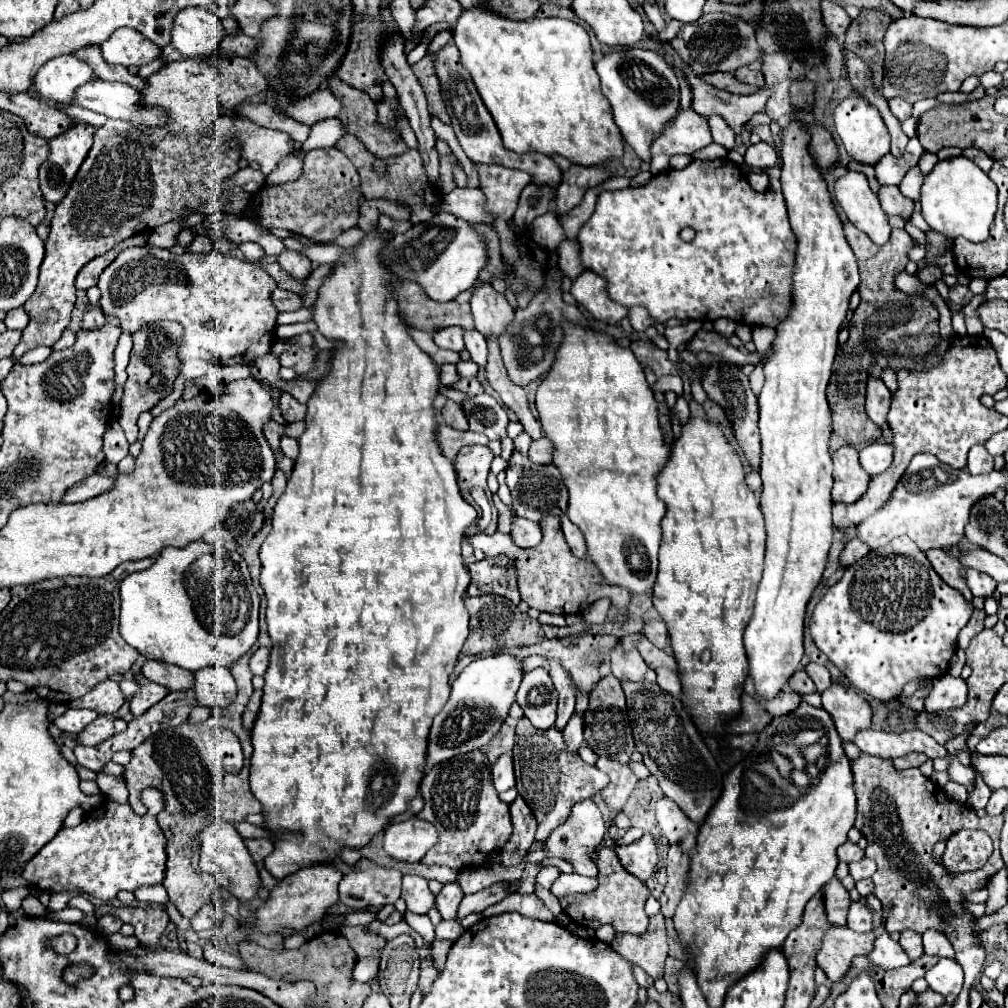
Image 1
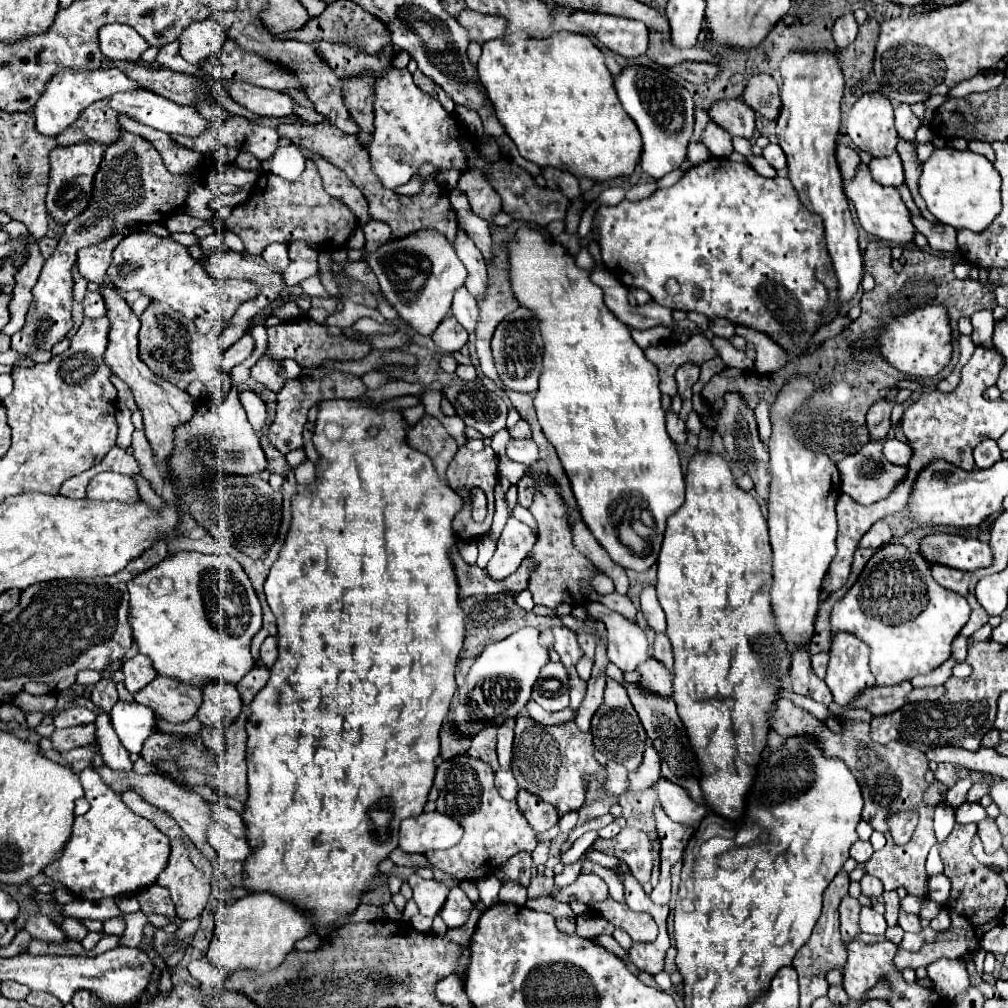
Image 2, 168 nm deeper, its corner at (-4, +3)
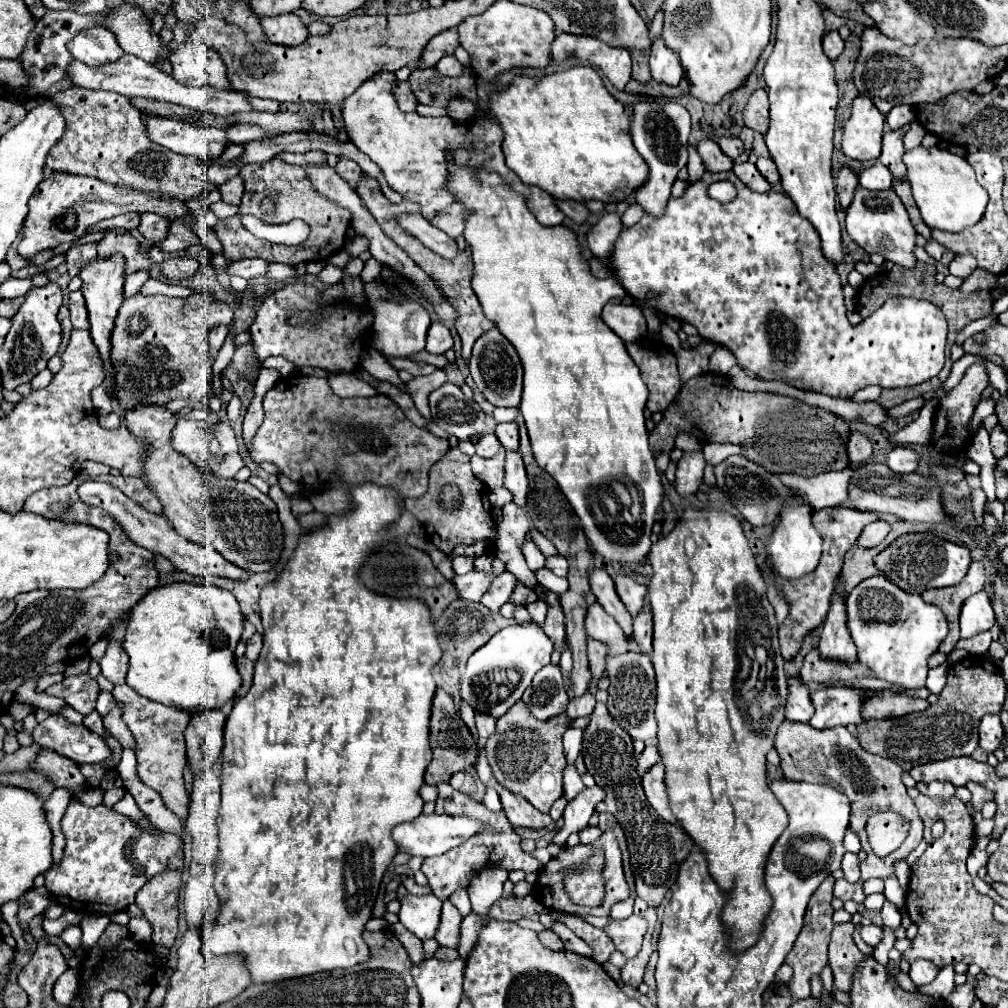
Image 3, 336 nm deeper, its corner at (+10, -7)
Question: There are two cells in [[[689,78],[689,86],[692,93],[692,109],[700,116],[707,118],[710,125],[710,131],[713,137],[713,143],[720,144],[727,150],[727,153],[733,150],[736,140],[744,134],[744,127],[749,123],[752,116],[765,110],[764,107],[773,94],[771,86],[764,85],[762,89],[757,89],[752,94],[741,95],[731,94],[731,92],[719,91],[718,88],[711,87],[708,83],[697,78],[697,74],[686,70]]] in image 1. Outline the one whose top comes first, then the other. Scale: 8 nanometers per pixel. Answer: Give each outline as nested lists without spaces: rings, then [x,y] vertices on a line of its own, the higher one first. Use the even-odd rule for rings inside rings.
[[[686,70],[692,93],[692,109],[704,118],[722,117],[738,137],[744,134],[744,127],[752,116],[765,110],[764,107],[773,94],[771,86],[764,85],[752,94],[741,95],[719,91],[697,78],[697,74]]]
[[[709,116],[707,118],[710,125],[710,131],[713,137],[713,143],[720,144],[727,150],[727,153],[733,150],[738,135],[728,126],[727,122],[718,116]]]

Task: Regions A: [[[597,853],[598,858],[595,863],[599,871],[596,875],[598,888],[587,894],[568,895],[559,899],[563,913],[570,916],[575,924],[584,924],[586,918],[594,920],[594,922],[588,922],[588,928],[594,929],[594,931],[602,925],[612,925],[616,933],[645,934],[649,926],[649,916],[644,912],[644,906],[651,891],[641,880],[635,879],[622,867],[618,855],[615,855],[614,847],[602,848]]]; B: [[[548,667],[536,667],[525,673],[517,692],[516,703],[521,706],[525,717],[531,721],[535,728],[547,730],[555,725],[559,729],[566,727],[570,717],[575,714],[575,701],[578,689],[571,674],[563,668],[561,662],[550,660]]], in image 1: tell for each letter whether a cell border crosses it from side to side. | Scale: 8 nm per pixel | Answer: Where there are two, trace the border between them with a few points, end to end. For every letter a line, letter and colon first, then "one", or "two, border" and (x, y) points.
A: one
B: two, border (548, 667), (549, 675), (558, 694), (555, 724)

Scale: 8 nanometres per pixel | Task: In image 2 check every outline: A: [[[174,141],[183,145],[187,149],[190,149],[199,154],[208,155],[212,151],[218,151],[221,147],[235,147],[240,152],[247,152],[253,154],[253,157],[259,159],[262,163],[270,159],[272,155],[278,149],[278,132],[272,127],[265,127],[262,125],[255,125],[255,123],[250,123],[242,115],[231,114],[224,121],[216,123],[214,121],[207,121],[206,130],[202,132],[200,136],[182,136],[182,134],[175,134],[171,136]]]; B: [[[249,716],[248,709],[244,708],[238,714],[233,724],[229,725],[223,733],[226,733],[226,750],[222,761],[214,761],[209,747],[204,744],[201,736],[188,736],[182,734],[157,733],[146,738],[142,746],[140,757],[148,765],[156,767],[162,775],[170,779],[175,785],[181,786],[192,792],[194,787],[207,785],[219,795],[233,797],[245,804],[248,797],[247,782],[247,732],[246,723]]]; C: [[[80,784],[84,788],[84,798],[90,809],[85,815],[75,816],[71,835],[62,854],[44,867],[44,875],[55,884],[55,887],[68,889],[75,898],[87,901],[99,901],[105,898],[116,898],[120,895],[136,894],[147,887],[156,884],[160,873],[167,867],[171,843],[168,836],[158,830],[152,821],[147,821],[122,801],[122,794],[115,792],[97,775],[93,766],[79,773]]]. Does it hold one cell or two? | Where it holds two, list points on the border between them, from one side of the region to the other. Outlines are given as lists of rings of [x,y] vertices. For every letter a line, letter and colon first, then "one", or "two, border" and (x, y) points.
A: one
B: one
C: one

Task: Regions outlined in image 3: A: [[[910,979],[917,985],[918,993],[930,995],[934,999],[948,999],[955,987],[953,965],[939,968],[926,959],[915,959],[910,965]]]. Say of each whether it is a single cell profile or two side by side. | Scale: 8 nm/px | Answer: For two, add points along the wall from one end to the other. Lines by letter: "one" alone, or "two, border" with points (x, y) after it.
A: two, border (941, 968), (931, 982), (917, 985)

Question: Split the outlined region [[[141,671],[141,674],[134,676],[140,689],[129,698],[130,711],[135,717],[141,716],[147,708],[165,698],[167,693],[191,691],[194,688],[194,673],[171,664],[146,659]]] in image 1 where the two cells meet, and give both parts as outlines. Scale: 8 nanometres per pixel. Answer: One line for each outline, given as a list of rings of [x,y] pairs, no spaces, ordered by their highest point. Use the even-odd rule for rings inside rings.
[[[146,659],[141,671],[147,680],[160,684],[167,693],[191,691],[194,688],[194,673],[171,664]]]
[[[141,673],[134,676],[140,689],[130,699],[130,711],[135,717],[141,716],[147,708],[154,706],[159,700],[165,698],[167,691],[160,684],[147,680]]]

